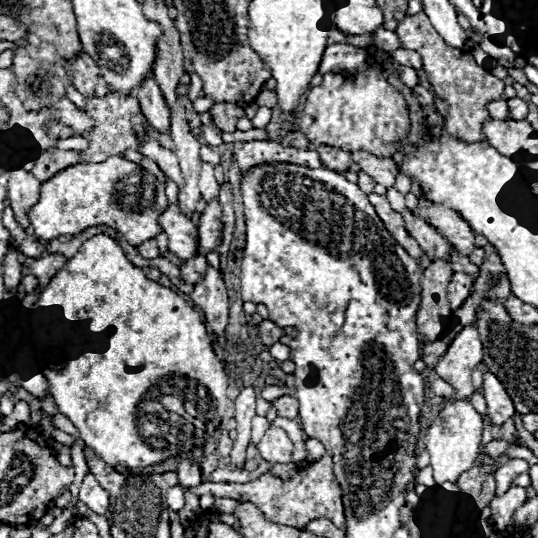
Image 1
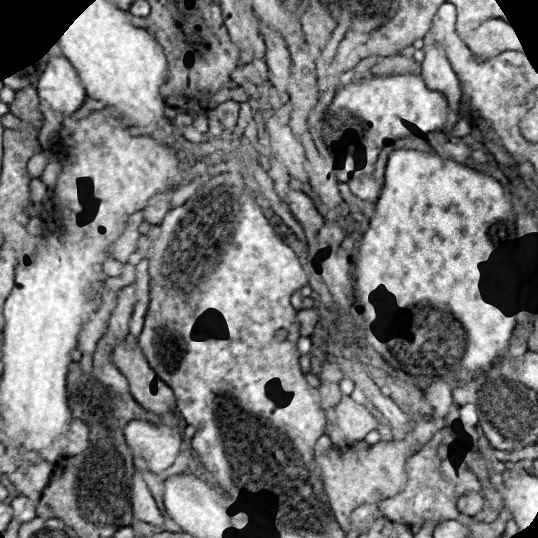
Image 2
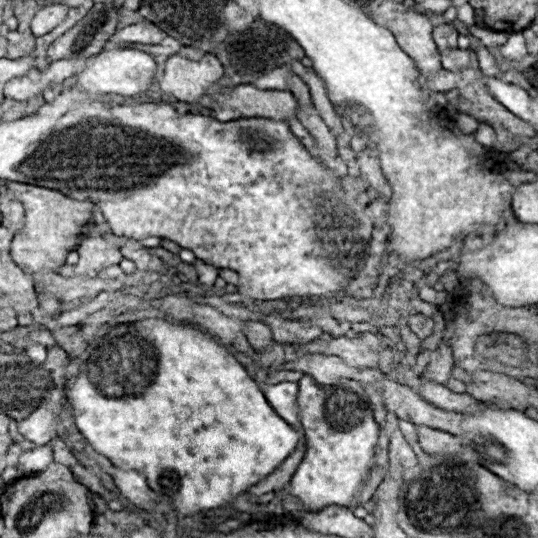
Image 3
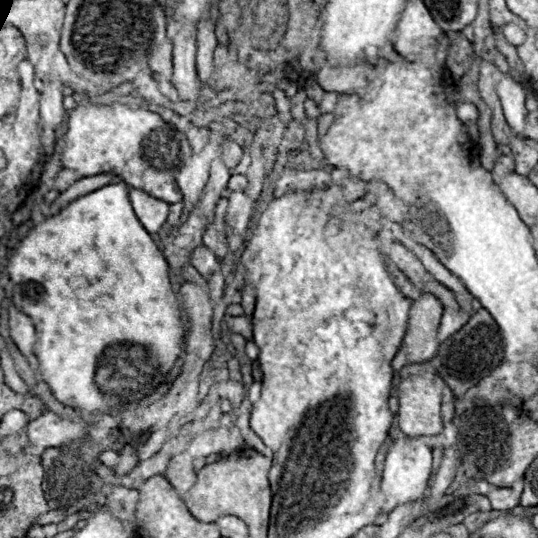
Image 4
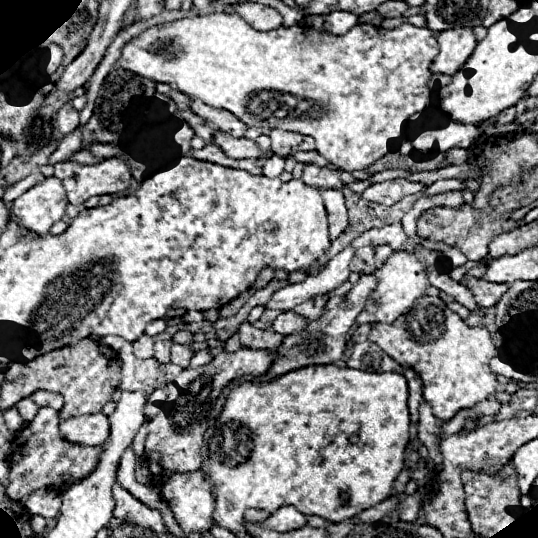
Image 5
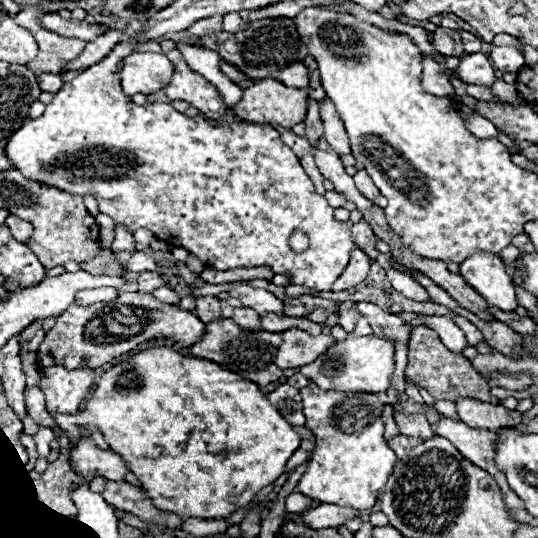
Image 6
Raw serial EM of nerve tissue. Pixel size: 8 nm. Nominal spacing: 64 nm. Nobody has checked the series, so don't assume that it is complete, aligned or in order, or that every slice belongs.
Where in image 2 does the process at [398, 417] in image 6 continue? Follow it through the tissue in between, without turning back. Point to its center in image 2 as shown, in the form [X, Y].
[319, 21]

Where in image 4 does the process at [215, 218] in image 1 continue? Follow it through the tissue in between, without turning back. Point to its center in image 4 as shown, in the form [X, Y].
[214, 238]

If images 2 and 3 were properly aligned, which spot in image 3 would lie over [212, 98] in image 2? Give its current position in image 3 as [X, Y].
[442, 319]

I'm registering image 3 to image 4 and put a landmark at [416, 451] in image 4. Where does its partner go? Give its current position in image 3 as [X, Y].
[146, 69]

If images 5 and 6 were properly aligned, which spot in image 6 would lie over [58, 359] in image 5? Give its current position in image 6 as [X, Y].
[50, 199]

